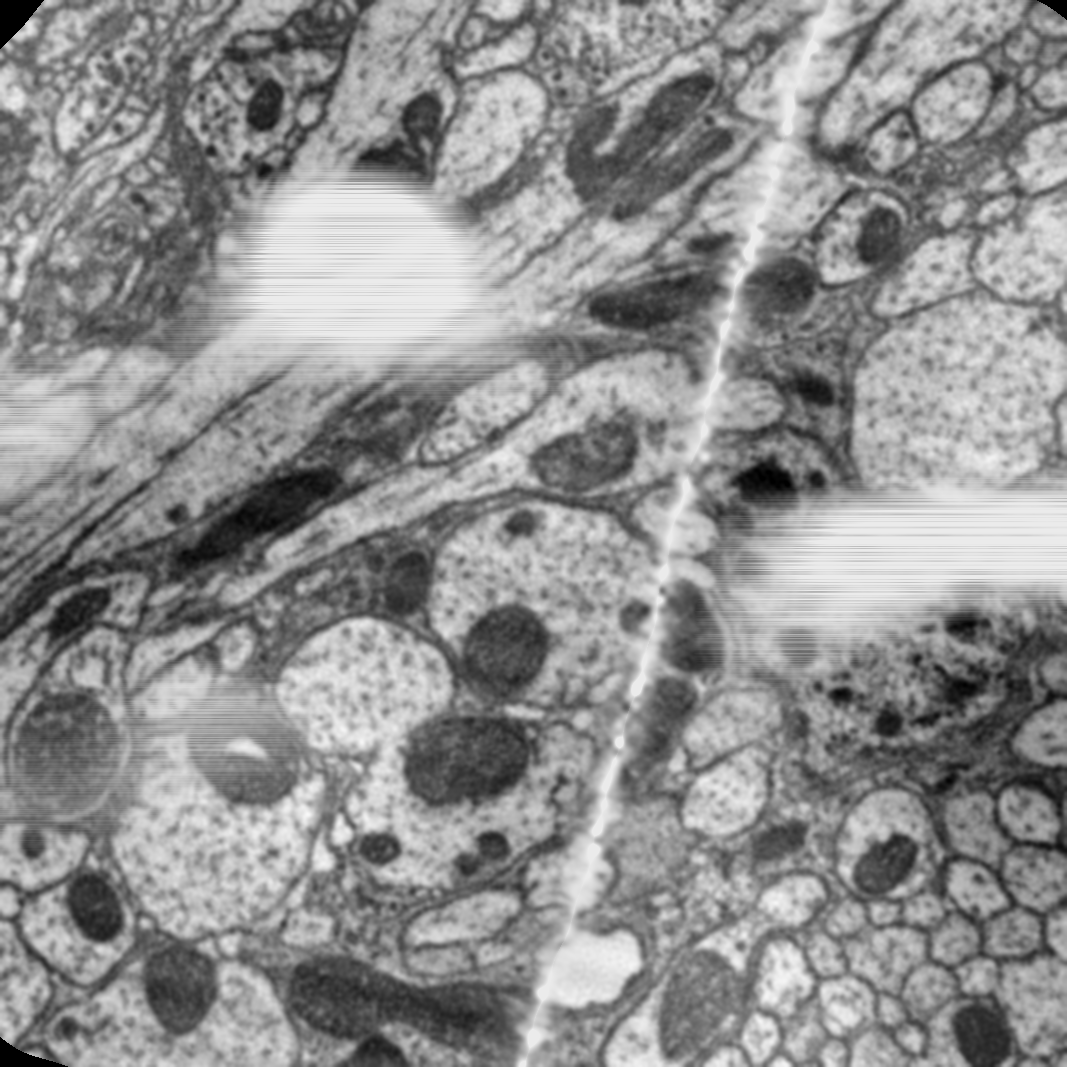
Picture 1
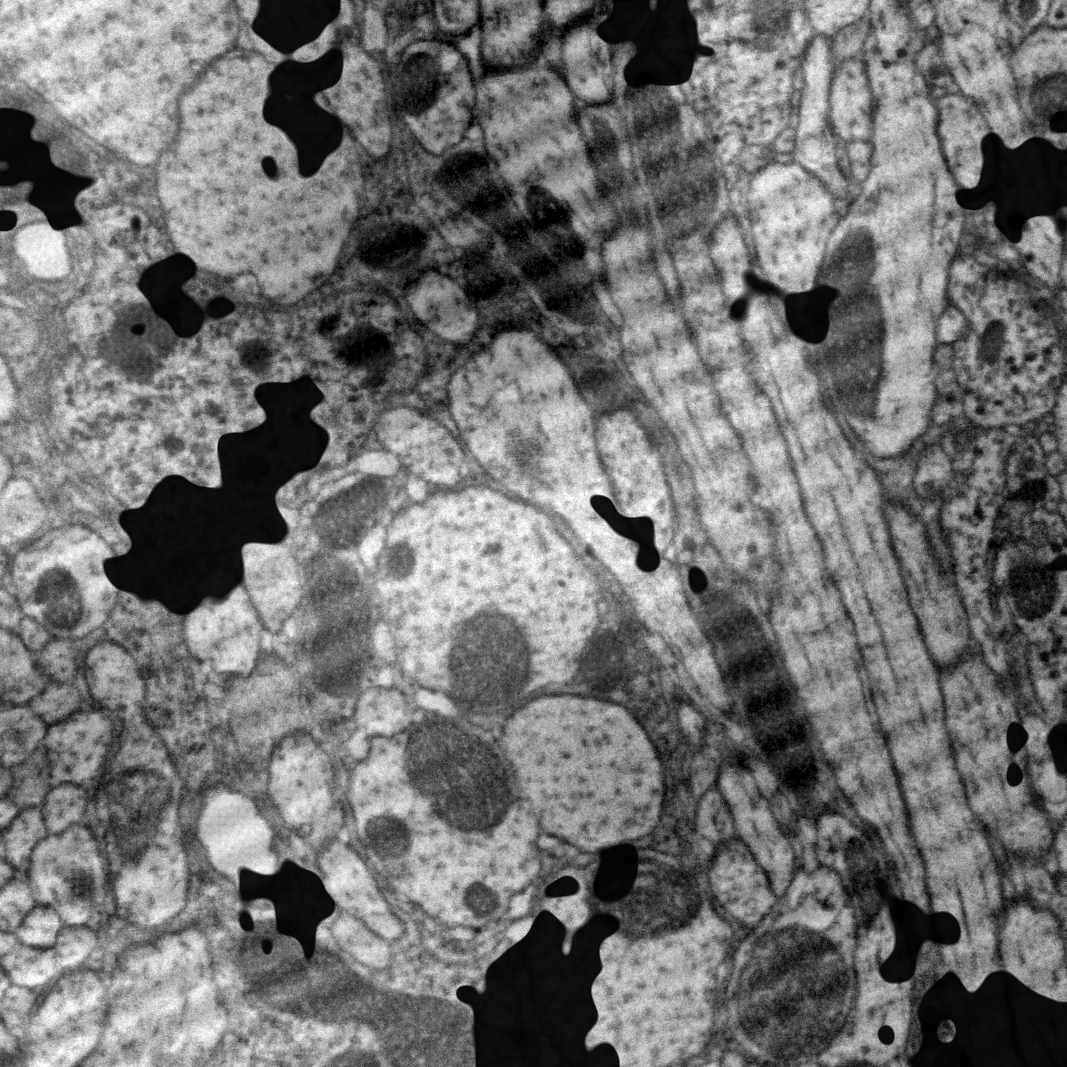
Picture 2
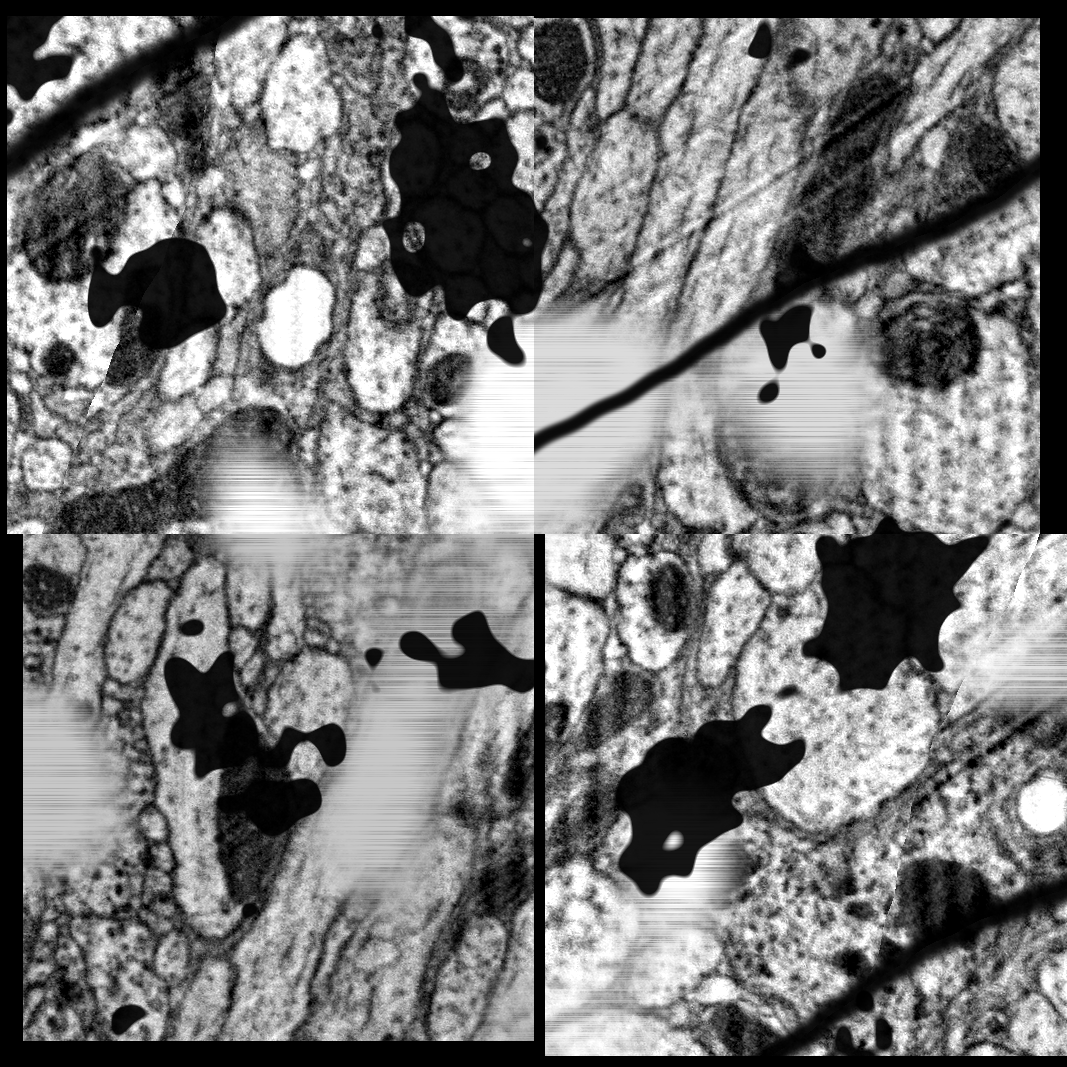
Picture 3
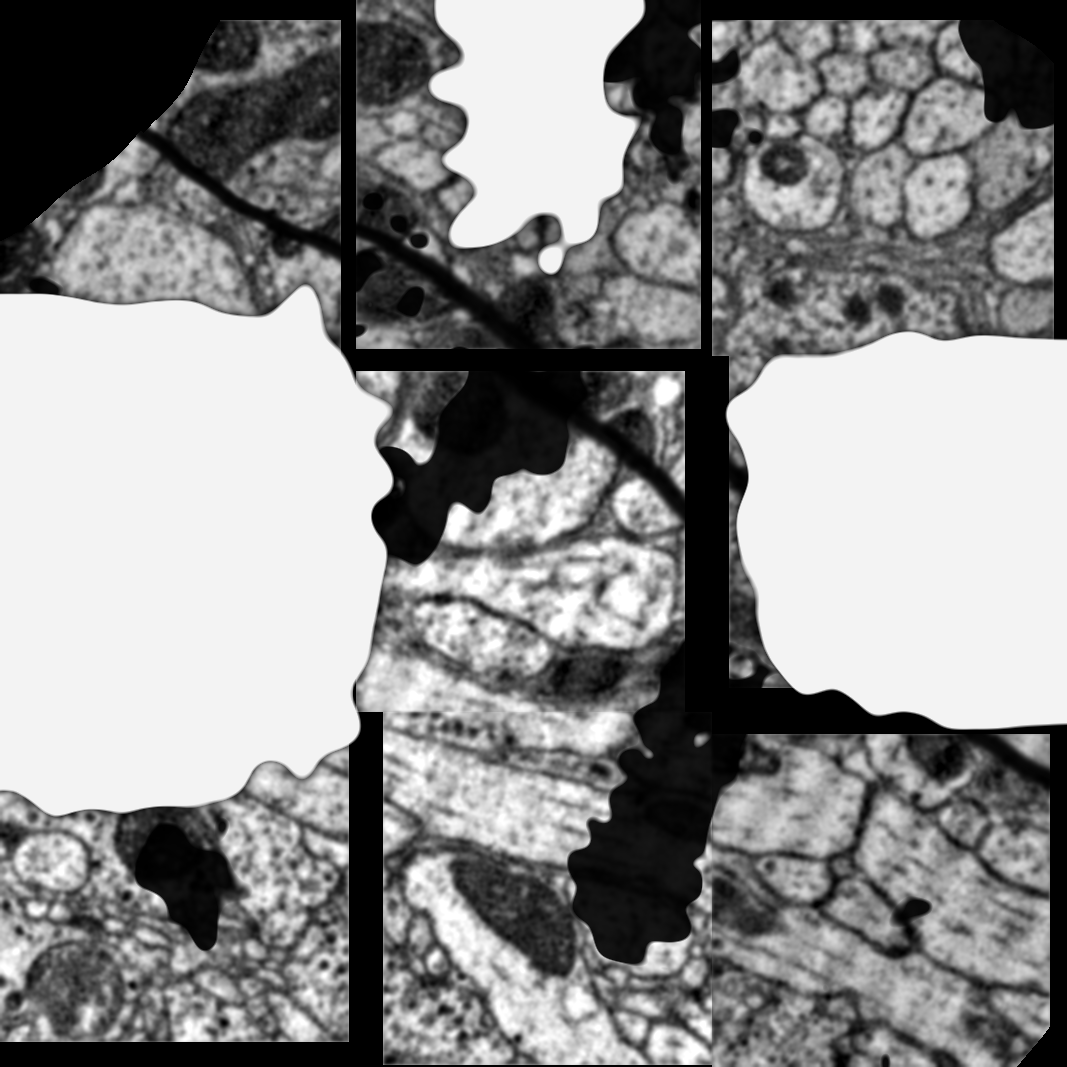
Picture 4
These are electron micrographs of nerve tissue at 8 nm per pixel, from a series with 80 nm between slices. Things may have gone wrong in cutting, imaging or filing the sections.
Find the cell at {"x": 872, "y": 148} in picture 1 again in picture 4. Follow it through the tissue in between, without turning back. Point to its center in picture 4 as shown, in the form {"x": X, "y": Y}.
{"x": 964, "y": 822}

